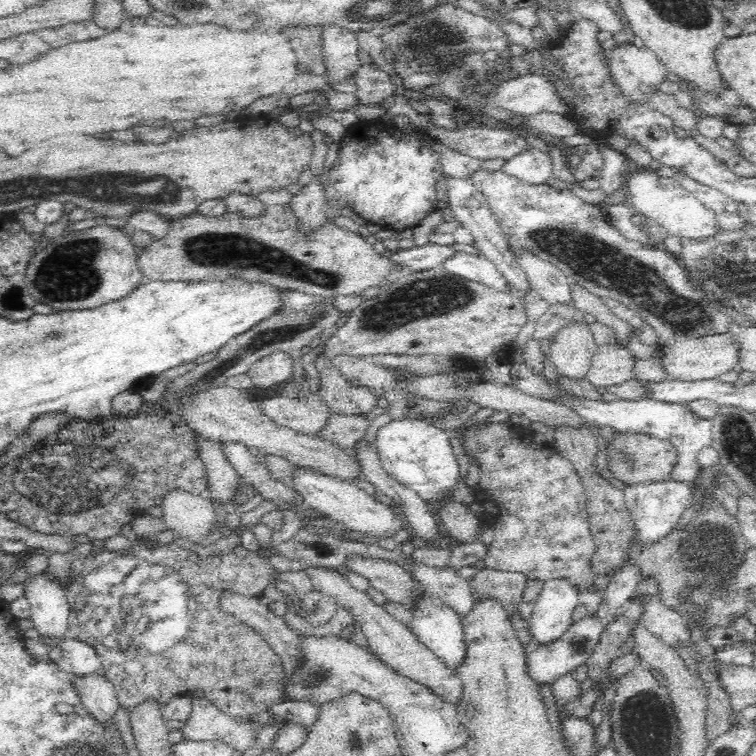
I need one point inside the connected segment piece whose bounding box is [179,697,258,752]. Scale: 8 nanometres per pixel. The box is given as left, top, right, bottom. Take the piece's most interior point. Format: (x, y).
(206, 721)

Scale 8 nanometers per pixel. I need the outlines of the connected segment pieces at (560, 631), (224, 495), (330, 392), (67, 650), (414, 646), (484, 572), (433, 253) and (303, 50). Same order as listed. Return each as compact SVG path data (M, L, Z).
M570 579L547 580L540 589L530 620L530 632L532 640L537 641L539 646L548 644L566 633L568 627L573 623L573 614L576 606L580 603L579 597L582 590Z
M196 434L196 437L201 447L200 457L208 471L206 495L211 502L224 504L228 511L231 511L234 507L229 504L229 500L242 478L227 461L220 444L206 441L199 434Z
M320 354L314 360L320 387L317 394L332 413L341 415L369 414L376 406L379 394L368 386L358 383L358 379L350 381L332 364L328 355Z
M65 639L60 645L62 657L70 663L70 675L72 677L82 679L90 674L95 674L102 667L100 656L87 643Z
M310 566L305 571L309 574L315 590L321 591L324 595L331 596L336 602L353 616L353 620L361 625L364 636L368 639L369 649L372 654L384 662L387 667L396 670L400 675L406 676L418 682L451 704L458 702L462 693L462 681L458 679L457 673L452 673L444 667L434 654L424 647L410 629L399 623L392 615L386 612L383 605L377 604L364 593L354 588L351 579L346 579L336 570Z
M485 567L478 569L469 582L477 600L493 598L503 606L508 616L512 616L523 601L528 580L521 572L500 572Z
M426 244L426 246L413 247L409 250L400 250L390 254L392 261L402 261L409 270L422 271L430 270L438 264L443 264L456 256L459 252L462 252L463 248L455 244L451 246L438 246L438 244Z
M288 25L282 34L292 42L300 64L310 73L322 75L325 71L321 55L321 27L318 25Z

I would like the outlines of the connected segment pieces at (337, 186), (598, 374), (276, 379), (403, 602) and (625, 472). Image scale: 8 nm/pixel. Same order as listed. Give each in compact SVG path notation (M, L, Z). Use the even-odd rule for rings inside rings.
M380 119L360 120L341 138L338 158L328 172L328 184L336 190L342 203L352 208L355 217L362 217L366 223L380 225L386 231L413 229L430 216L438 204L436 184L443 177L443 165L440 154L434 150L434 143L427 133L405 121L398 132L393 123L388 125Z
M618 341L597 347L592 366L586 374L594 386L618 386L635 378L636 356Z
M274 352L249 366L247 375L254 388L272 390L278 384L284 384L292 376L293 359L283 352Z
M354 554L346 558L345 564L351 573L357 572L376 590L383 592L389 602L400 604L406 610L416 610L420 598L424 594L428 595L426 589L414 579L410 570L407 571L397 564Z
M615 434L606 446L606 452L609 472L626 485L670 478L673 464L678 458L672 444L648 434Z

